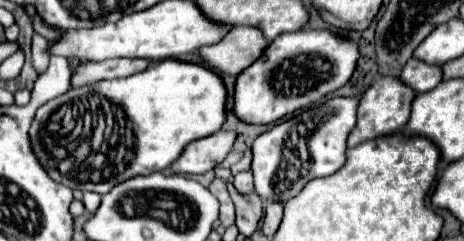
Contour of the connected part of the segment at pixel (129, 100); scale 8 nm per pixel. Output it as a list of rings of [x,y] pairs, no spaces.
[[[167,58],[161,60],[159,64],[151,64],[145,72],[117,80],[101,80],[95,84],[95,92],[105,96],[107,100],[113,100],[113,104],[119,104],[123,108],[125,120],[129,120],[133,132],[133,160],[125,164],[125,172],[113,172],[113,176],[105,176],[105,180],[77,180],[77,176],[69,176],[69,172],[61,172],[61,168],[57,168],[57,160],[53,160],[53,156],[45,152],[45,144],[41,144],[41,132],[45,132],[45,120],[49,120],[49,116],[53,116],[53,108],[59,106],[57,98],[37,110],[37,116],[29,132],[33,152],[37,154],[47,174],[55,182],[61,182],[69,188],[77,188],[83,192],[93,190],[97,194],[107,194],[115,184],[125,182],[127,178],[165,170],[181,156],[181,152],[189,142],[215,134],[225,122],[227,88],[221,76],[217,76],[215,72],[207,70],[201,64]]]

